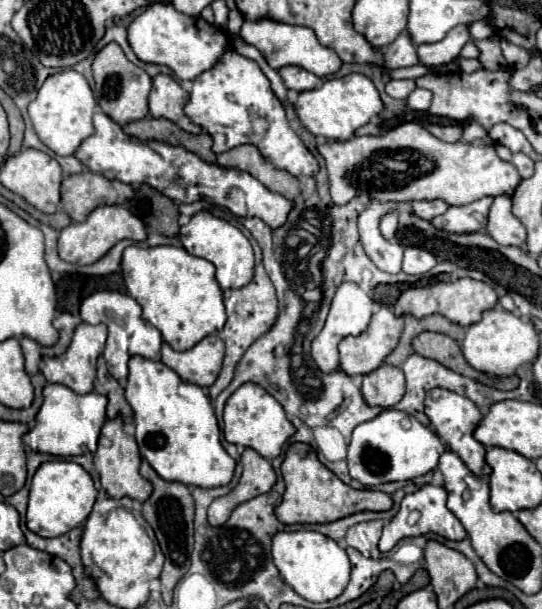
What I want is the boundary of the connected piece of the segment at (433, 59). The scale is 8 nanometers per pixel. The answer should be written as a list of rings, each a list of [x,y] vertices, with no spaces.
[[[459,24],[441,42],[421,44],[417,48],[421,64],[425,64],[425,66],[441,66],[441,64],[447,64],[453,58],[457,58],[461,48],[471,40],[469,28],[471,28],[469,24]]]

